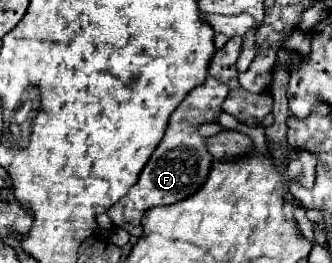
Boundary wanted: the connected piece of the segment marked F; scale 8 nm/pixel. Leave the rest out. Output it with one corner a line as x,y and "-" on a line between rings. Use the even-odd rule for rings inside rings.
206,77
206,81
198,87
194,87
186,99
180,103
180,107
170,115
168,129
164,133
164,139
152,153
150,161
140,173
138,183
118,201
110,207
108,217
114,221
116,227
128,231
134,237
142,235
142,215
150,207
158,205
172,205
178,203
192,193
196,193
208,179
208,173
212,169
212,157
206,147
206,139
198,133
198,127
202,123
218,123
218,117
222,113
222,103
228,97
228,89
224,83
216,81
214,77

